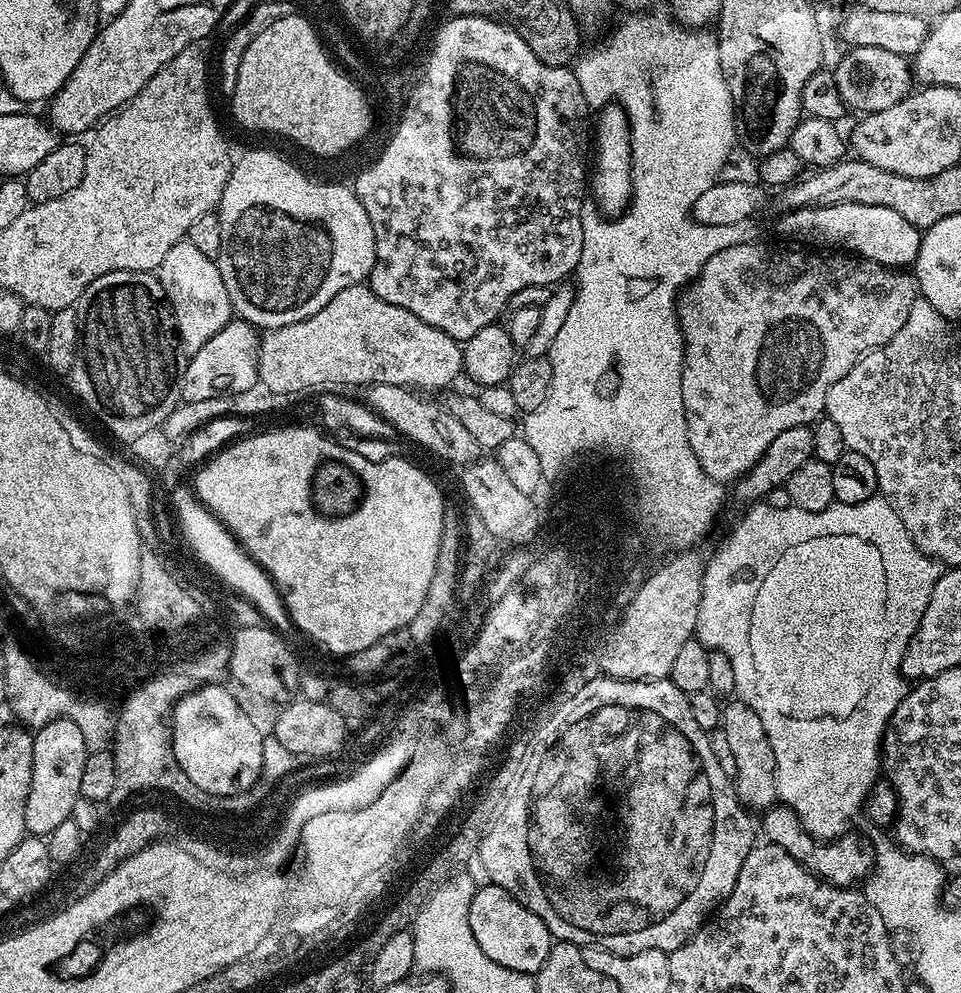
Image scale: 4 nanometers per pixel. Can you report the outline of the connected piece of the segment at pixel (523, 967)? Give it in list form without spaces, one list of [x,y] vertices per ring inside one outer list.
[[[488,882],[485,885],[485,888],[477,887],[468,915],[470,928],[474,930],[478,944],[488,957],[507,968],[529,974],[539,972],[554,943],[552,932],[542,922],[542,918],[538,918],[538,914],[531,912],[522,901],[515,900],[497,884]]]

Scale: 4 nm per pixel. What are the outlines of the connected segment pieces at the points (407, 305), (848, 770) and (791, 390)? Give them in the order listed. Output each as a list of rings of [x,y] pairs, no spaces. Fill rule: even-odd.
[[[456,14],[456,15],[453,15],[453,16],[452,16],[452,17],[451,17],[451,18],[452,18],[452,19],[453,19],[453,20],[448,20],[448,21],[446,21],[446,22],[445,22],[445,24],[444,24],[444,25],[442,25],[442,26],[441,26],[441,28],[440,28],[440,29],[438,29],[438,30],[437,30],[437,32],[436,32],[436,37],[434,37],[434,38],[433,38],[433,40],[432,40],[432,49],[430,49],[430,50],[429,50],[429,51],[428,51],[428,50],[427,50],[427,52],[426,52],[426,55],[425,55],[425,56],[424,56],[424,57],[425,57],[425,59],[426,59],[426,60],[427,60],[427,62],[428,62],[428,65],[427,65],[427,67],[426,67],[426,68],[424,68],[424,72],[423,72],[423,75],[422,75],[422,76],[419,76],[419,83],[416,83],[416,86],[417,86],[417,88],[416,88],[416,89],[414,89],[414,90],[413,90],[413,93],[412,93],[412,96],[413,96],[413,97],[412,97],[412,105],[411,105],[411,107],[410,107],[410,108],[408,108],[408,114],[407,114],[407,119],[406,119],[406,121],[405,121],[405,122],[404,122],[404,124],[403,124],[403,128],[400,128],[400,132],[399,132],[399,136],[398,136],[398,137],[397,137],[397,140],[394,140],[394,141],[392,141],[392,147],[390,147],[390,148],[388,148],[388,152],[386,152],[386,153],[385,153],[385,155],[384,155],[384,159],[382,159],[382,160],[380,160],[380,163],[378,163],[378,165],[377,165],[377,166],[376,166],[376,169],[373,169],[373,168],[371,168],[371,167],[367,167],[367,166],[364,166],[364,167],[361,167],[361,168],[362,168],[362,170],[361,170],[361,172],[360,172],[360,173],[358,173],[358,174],[357,174],[357,176],[356,176],[356,184],[355,184],[355,183],[354,183],[354,191],[355,191],[355,194],[356,194],[356,197],[357,197],[357,198],[359,198],[359,200],[360,200],[360,201],[361,201],[361,202],[362,202],[362,206],[363,206],[363,207],[364,207],[364,209],[365,209],[365,210],[366,210],[366,218],[370,218],[370,226],[374,226],[374,246],[375,246],[375,247],[376,247],[376,261],[375,261],[375,262],[374,262],[374,266],[373,266],[373,267],[372,267],[372,275],[371,275],[371,277],[370,277],[370,287],[371,287],[371,290],[372,290],[372,292],[373,292],[373,293],[374,293],[374,294],[378,294],[378,298],[382,298],[382,302],[390,302],[390,306],[402,306],[402,310],[410,310],[410,314],[414,314],[414,318],[422,318],[422,322],[426,322],[426,326],[430,326],[430,327],[431,327],[431,328],[437,328],[437,329],[438,329],[438,330],[442,330],[442,331],[443,331],[443,332],[445,332],[445,333],[446,333],[446,334],[450,334],[450,338],[454,338],[454,339],[455,339],[455,340],[459,340],[459,341],[461,341],[461,342],[463,342],[463,341],[465,341],[465,340],[469,340],[469,339],[470,339],[470,338],[474,338],[474,334],[478,334],[478,330],[482,330],[482,326],[490,326],[490,325],[491,325],[491,324],[494,324],[494,323],[497,323],[497,321],[499,321],[499,320],[500,320],[500,319],[501,319],[501,317],[503,317],[503,316],[504,316],[504,315],[505,315],[505,312],[506,312],[506,309],[507,309],[507,307],[508,307],[508,303],[509,303],[509,302],[510,302],[510,298],[511,298],[511,297],[512,297],[512,296],[513,296],[513,295],[514,295],[514,294],[518,294],[518,290],[526,290],[526,286],[556,286],[556,285],[559,285],[559,284],[560,284],[560,283],[561,283],[561,281],[563,281],[563,280],[560,280],[560,279],[562,279],[562,278],[563,278],[563,276],[566,276],[566,275],[568,275],[568,274],[569,274],[569,273],[570,273],[570,272],[571,272],[571,271],[572,271],[572,273],[573,273],[573,272],[574,272],[574,271],[575,271],[575,270],[576,270],[576,269],[579,269],[579,266],[580,266],[580,255],[581,255],[581,254],[582,254],[582,250],[583,250],[583,249],[584,249],[584,231],[583,231],[583,230],[582,230],[582,213],[583,213],[583,212],[584,212],[584,211],[585,211],[585,208],[584,208],[584,192],[585,192],[585,196],[586,196],[586,189],[587,189],[587,188],[588,188],[588,187],[589,187],[589,184],[590,184],[590,156],[589,156],[589,152],[590,152],[590,116],[589,116],[589,120],[588,120],[588,111],[590,111],[590,105],[589,105],[589,103],[588,103],[588,101],[587,101],[587,100],[585,100],[585,99],[584,99],[584,95],[583,95],[583,94],[582,94],[582,86],[581,86],[581,85],[580,85],[580,83],[579,83],[579,82],[578,82],[578,78],[577,78],[577,77],[576,77],[576,73],[575,73],[575,71],[573,71],[573,69],[572,69],[572,68],[571,68],[571,67],[568,67],[568,66],[565,66],[565,67],[563,67],[563,68],[555,68],[555,67],[554,67],[554,66],[550,66],[550,65],[549,65],[549,64],[543,64],[543,62],[541,62],[541,61],[540,61],[540,60],[539,60],[539,59],[538,59],[538,57],[537,57],[537,56],[536,56],[536,55],[535,55],[535,54],[534,54],[534,50],[530,50],[530,46],[529,46],[529,45],[528,45],[528,40],[527,40],[527,39],[525,39],[525,37],[523,37],[523,38],[522,38],[522,37],[520,37],[520,36],[519,36],[519,34],[518,34],[518,33],[516,33],[516,32],[519,32],[519,31],[517,31],[517,29],[516,29],[516,28],[515,28],[515,27],[512,27],[512,26],[509,26],[509,25],[508,25],[508,24],[507,24],[507,23],[504,23],[504,22],[501,22],[501,21],[499,21],[499,20],[493,20],[493,19],[492,19],[492,17],[490,17],[490,16],[461,16],[461,15],[459,15],[459,14]]]
[[[873,498],[866,502],[858,502],[857,504],[841,504],[833,502],[826,510],[821,512],[811,512],[810,510],[802,510],[795,506],[787,508],[772,508],[767,502],[756,502],[751,505],[752,508],[740,521],[736,524],[736,529],[728,536],[728,541],[713,554],[708,560],[708,565],[703,565],[702,590],[700,591],[700,605],[698,606],[698,618],[696,619],[695,639],[699,640],[705,648],[724,652],[730,658],[730,664],[734,666],[734,678],[736,679],[735,695],[744,703],[750,706],[750,710],[754,710],[754,714],[758,714],[758,718],[762,718],[762,726],[766,726],[766,734],[770,746],[774,750],[774,762],[776,763],[776,795],[781,805],[787,806],[790,810],[794,810],[794,814],[798,814],[798,818],[802,822],[804,829],[811,836],[815,836],[821,842],[831,842],[840,839],[849,831],[848,828],[852,824],[852,819],[856,815],[861,815],[862,809],[865,807],[866,801],[877,783],[878,777],[882,772],[882,745],[886,740],[886,733],[889,731],[892,715],[896,713],[896,707],[904,700],[906,695],[906,677],[900,671],[900,664],[904,661],[904,655],[908,649],[908,643],[916,635],[918,626],[922,622],[922,614],[926,614],[926,606],[930,602],[930,596],[934,594],[934,586],[940,578],[942,571],[941,565],[928,556],[922,549],[918,547],[910,538],[910,534],[906,530],[906,526],[898,518],[898,514],[892,508],[891,504],[883,498]]]
[[[759,242],[735,244],[734,246],[730,246],[730,250],[722,250],[718,254],[714,254],[714,258],[710,258],[710,262],[706,262],[706,266],[702,266],[702,270],[696,275],[695,280],[691,281],[691,283],[681,291],[678,297],[678,315],[680,317],[680,332],[684,336],[682,402],[685,403],[685,418],[686,426],[689,430],[690,446],[693,448],[694,454],[697,455],[698,462],[706,475],[721,482],[735,482],[747,477],[749,473],[755,469],[756,463],[762,458],[766,446],[770,446],[770,442],[774,442],[774,438],[778,438],[778,434],[782,434],[782,430],[790,430],[790,426],[811,425],[813,422],[821,419],[824,407],[826,406],[826,394],[830,390],[830,386],[834,386],[834,382],[838,382],[838,378],[845,376],[845,374],[858,363],[865,352],[872,352],[875,348],[881,348],[883,344],[888,344],[890,338],[894,338],[894,334],[898,334],[898,330],[902,330],[902,325],[906,323],[906,318],[910,314],[910,306],[914,306],[914,302],[918,299],[918,285],[915,275],[908,270],[888,268],[885,264],[875,264],[873,260],[866,260],[855,254],[840,255],[844,256],[819,256],[816,252],[799,252],[796,248],[771,248],[770,245],[759,244]]]

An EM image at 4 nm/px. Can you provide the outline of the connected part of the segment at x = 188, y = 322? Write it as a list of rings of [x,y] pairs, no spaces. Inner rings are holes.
[[[186,238],[167,251],[166,258],[159,266],[158,275],[167,307],[172,307],[172,312],[176,315],[174,328],[179,343],[185,349],[188,347],[189,353],[206,346],[206,342],[210,342],[210,338],[214,338],[222,326],[234,319],[230,294],[226,294],[226,282],[222,282],[219,263],[213,257],[202,254],[202,250],[198,250],[198,246]]]

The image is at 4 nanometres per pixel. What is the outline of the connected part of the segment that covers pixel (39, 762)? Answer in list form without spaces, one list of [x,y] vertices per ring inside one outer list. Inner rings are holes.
[[[55,720],[35,729],[34,766],[30,774],[30,794],[26,798],[24,831],[30,836],[46,838],[62,822],[71,820],[74,802],[81,800],[82,766],[86,766],[89,750],[82,738],[82,730],[69,720]]]

